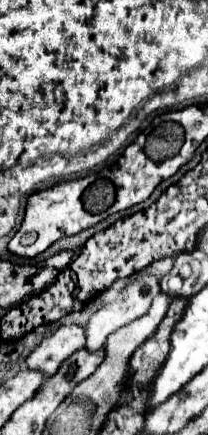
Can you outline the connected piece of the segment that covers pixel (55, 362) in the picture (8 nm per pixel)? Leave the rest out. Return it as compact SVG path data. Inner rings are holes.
M61 324L61 328L43 338L43 342L27 356L27 368L41 370L51 376L59 370L63 360L85 346L85 330L77 324Z

